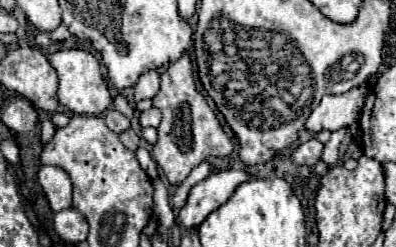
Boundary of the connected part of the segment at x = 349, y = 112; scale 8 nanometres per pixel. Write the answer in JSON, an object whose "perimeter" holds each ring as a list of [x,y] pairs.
{"perimeter":[[[357,87],[341,95],[325,95],[321,103],[309,113],[305,121],[305,131],[319,133],[321,129],[337,131],[341,127],[349,127],[359,119],[365,95],[367,87]]]}

